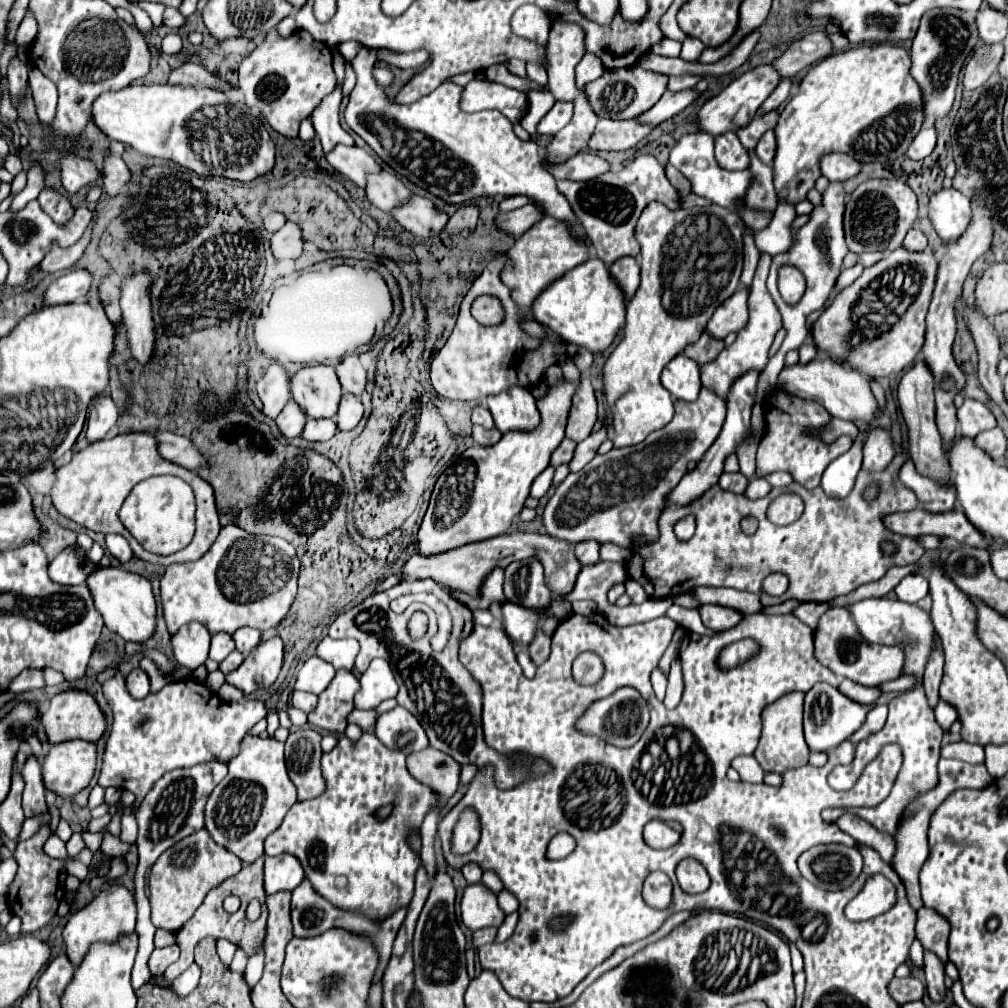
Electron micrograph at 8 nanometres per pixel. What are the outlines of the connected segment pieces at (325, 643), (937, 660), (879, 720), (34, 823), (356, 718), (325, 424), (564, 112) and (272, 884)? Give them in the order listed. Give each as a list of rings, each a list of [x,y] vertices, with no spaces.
[[[323,637],[317,645],[317,657],[331,663],[335,669],[353,669],[353,661],[359,653],[359,643],[355,639],[331,639]]]
[[[933,635],[933,651],[927,659],[925,665],[925,673],[923,673],[923,687],[925,693],[929,697],[929,705],[935,707],[937,699],[939,699],[939,683],[941,683],[941,675],[943,675],[943,645],[939,635]]]
[[[877,705],[877,707],[867,715],[863,727],[851,735],[851,741],[853,741],[853,743],[859,743],[861,739],[865,739],[865,737],[869,737],[871,733],[879,731],[879,729],[885,725],[885,719],[887,719],[887,705]]]
[[[46,813],[45,815],[38,815],[31,819],[26,819],[20,834],[16,838],[16,842],[19,843],[20,841],[31,838],[39,830],[39,827],[41,827],[43,823],[50,823],[49,813]]]
[[[353,709],[347,717],[347,723],[357,723],[357,725],[361,725],[363,731],[371,731],[373,723],[375,723],[375,717],[377,717],[375,711],[357,711],[357,709]]]
[[[309,419],[301,437],[309,441],[327,441],[337,433],[337,421],[331,419]]]
[[[555,101],[555,105],[549,109],[549,113],[537,123],[537,133],[557,133],[569,123],[571,117],[573,117],[573,103]]]
[[[283,853],[275,857],[265,857],[265,891],[267,895],[277,891],[293,891],[305,879],[303,867],[297,857]]]

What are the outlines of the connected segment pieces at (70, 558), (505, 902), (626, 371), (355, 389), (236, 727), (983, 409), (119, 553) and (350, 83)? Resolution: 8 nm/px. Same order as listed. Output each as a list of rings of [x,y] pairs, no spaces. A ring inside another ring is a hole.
[[[73,547],[63,549],[51,563],[49,563],[49,579],[53,579],[53,583],[59,585],[83,585],[85,583],[85,575],[89,575],[93,567],[89,567],[89,559],[83,565],[79,565]]]
[[[501,891],[499,893],[499,907],[503,909],[503,913],[513,913],[513,911],[517,911],[517,907],[519,907],[519,903],[517,903],[517,899],[509,893],[509,891]]]
[[[653,201],[653,203],[649,203],[649,205],[643,209],[643,213],[641,213],[641,217],[639,217],[639,223],[637,223],[637,229],[635,229],[635,237],[637,237],[637,241],[639,241],[639,245],[641,245],[641,285],[639,285],[637,293],[631,297],[631,301],[629,301],[629,305],[627,305],[627,325],[625,325],[625,329],[623,329],[623,339],[621,339],[621,343],[617,345],[617,349],[611,353],[611,357],[607,359],[605,369],[603,369],[603,371],[605,371],[605,393],[607,393],[607,405],[609,405],[609,413],[607,413],[605,418],[607,437],[609,440],[613,441],[615,447],[637,445],[637,443],[641,443],[649,433],[653,433],[653,431],[665,427],[665,425],[673,419],[673,399],[671,399],[671,393],[661,385],[659,375],[661,375],[663,367],[665,367],[675,355],[683,353],[683,349],[685,349],[687,343],[695,343],[695,341],[699,339],[699,335],[701,335],[701,331],[705,329],[705,325],[707,325],[709,317],[713,315],[713,311],[715,311],[725,299],[729,299],[729,295],[733,295],[733,291],[739,287],[741,265],[743,265],[743,239],[741,239],[741,237],[743,237],[743,223],[741,223],[741,219],[739,219],[733,211],[729,211],[729,209],[725,209],[725,207],[719,207],[719,205],[693,207],[693,209],[683,209],[683,207],[679,207],[679,209],[669,211],[665,205]],[[675,227],[687,227],[687,231],[685,231],[681,237],[677,237],[677,233],[675,233],[675,235],[673,235],[675,239],[669,241],[671,233],[677,231]]]
[[[349,355],[345,359],[341,359],[335,365],[335,371],[341,379],[341,387],[347,393],[353,395],[361,395],[365,385],[367,385],[367,371],[363,369],[363,365],[359,363],[359,355]]]
[[[115,675],[111,681],[103,683],[103,693],[113,707],[113,727],[103,755],[99,785],[135,793],[133,813],[153,789],[155,781],[167,771],[205,761],[227,763],[233,759],[241,749],[243,737],[267,715],[263,701],[241,699],[225,703],[205,683],[193,679],[169,683],[157,693],[149,693],[145,699],[133,699],[127,691],[125,677]]]
[[[965,399],[963,405],[957,411],[957,419],[961,425],[961,433],[969,435],[969,437],[977,437],[981,431],[985,429],[993,429],[997,425],[993,413],[987,409],[987,405],[973,401],[973,399]]]
[[[107,535],[105,541],[107,541],[109,553],[111,553],[115,559],[119,559],[121,563],[129,563],[129,561],[133,559],[133,551],[131,551],[129,543],[127,543],[121,535]]]
[[[345,61],[345,83],[343,83],[343,95],[347,97],[351,93],[351,89],[355,87],[355,71],[351,67],[349,61]]]

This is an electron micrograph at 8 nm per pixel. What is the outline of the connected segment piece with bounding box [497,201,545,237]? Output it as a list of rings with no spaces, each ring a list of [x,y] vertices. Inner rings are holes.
[[[531,201],[531,203],[527,203],[525,207],[519,207],[519,209],[515,209],[515,211],[499,213],[497,225],[499,225],[501,229],[505,229],[507,233],[511,233],[513,237],[519,237],[519,235],[523,235],[525,231],[529,231],[529,229],[533,227],[533,223],[537,223],[537,221],[543,219],[545,213],[541,213],[541,211],[543,211],[543,209],[541,209],[535,201]]]

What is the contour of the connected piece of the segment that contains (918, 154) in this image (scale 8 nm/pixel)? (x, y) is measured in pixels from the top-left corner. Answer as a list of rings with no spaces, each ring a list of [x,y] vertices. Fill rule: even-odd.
[[[934,126],[924,127],[910,144],[907,156],[913,160],[923,160],[933,152],[936,142],[937,134]]]

